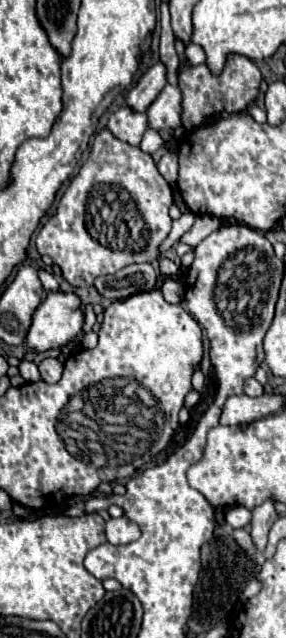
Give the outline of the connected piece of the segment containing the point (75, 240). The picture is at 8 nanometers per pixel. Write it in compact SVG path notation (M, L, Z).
M107 128L101 130L91 146L89 160L81 166L79 174L71 180L65 190L57 212L43 224L37 234L37 252L51 256L61 268L63 278L75 288L89 288L97 276L113 274L135 262L153 262L159 256L159 244L171 230L169 208L173 204L171 188L159 174L151 154L143 152L139 146L125 144L117 140Z

